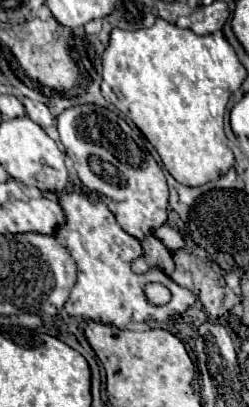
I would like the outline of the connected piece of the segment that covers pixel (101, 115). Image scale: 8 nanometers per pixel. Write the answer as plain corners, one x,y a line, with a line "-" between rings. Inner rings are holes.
81,104
57,116
57,130
67,156
75,162
79,180
99,194
127,234
141,240
165,224
169,200
165,176
145,150
143,138
123,118
97,104

